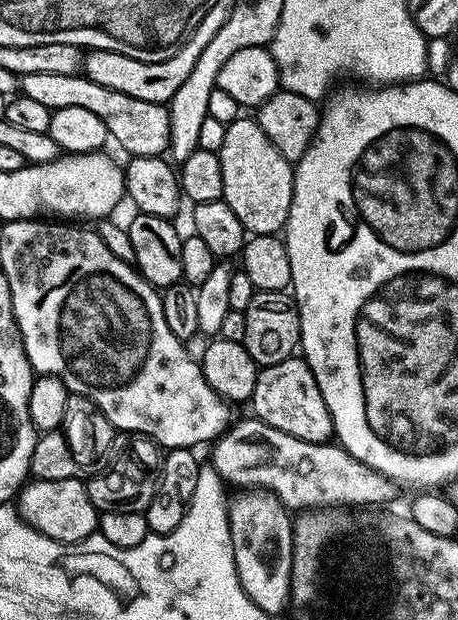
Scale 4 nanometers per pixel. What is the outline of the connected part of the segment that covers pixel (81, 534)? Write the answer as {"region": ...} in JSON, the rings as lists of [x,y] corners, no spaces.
{"region":[[[79,478],[28,481],[17,495],[17,506],[24,519],[45,536],[58,542],[80,542],[99,528],[100,511],[95,509],[92,491]]]}

